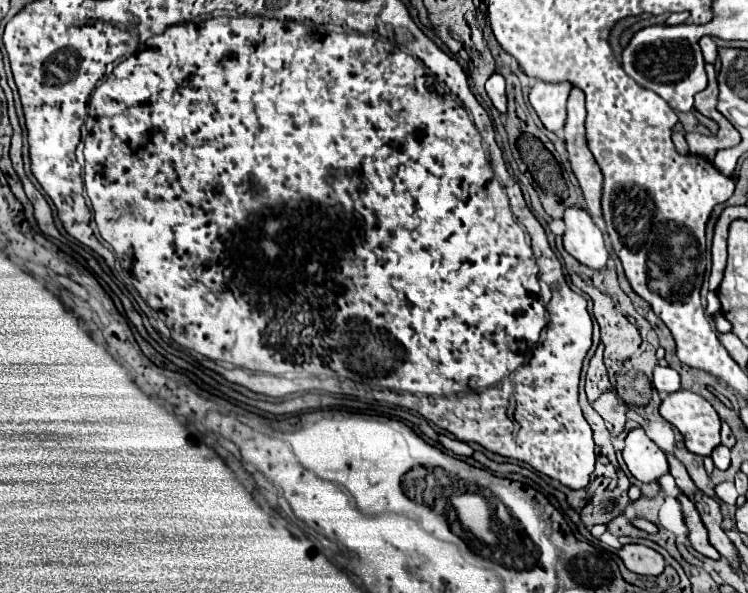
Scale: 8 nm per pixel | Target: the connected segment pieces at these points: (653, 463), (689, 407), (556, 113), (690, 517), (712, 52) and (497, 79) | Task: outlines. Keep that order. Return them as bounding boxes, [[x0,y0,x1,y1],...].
[[623,428,669,482],[659,390,721,456],[529,80,571,132],[679,494,721,560],[699,36,717,64],[485,74,507,114]]

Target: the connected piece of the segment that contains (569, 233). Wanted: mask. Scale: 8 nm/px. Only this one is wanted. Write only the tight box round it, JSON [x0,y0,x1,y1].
[563,208,609,270]

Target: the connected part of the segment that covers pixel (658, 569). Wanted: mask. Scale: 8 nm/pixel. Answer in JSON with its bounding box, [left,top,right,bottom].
[617,544,665,576]

